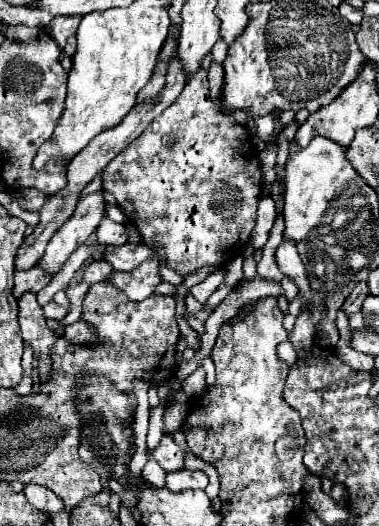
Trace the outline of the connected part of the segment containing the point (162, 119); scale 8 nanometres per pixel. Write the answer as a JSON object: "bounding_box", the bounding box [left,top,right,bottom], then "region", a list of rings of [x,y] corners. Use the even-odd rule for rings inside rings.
{"bounding_box":[104,71,262,301],"region":[[[196,71],[186,83],[180,97],[164,109],[138,139],[134,139],[108,167],[104,169],[104,191],[112,193],[128,217],[142,235],[142,243],[152,247],[154,257],[144,261],[140,267],[128,273],[112,273],[106,281],[122,289],[128,299],[142,301],[154,293],[156,285],[162,283],[160,275],[160,251],[164,249],[164,259],[170,269],[178,275],[188,277],[202,267],[226,265],[236,255],[244,251],[244,245],[250,241],[250,231],[256,225],[256,205],[262,195],[262,173],[258,157],[248,145],[250,131],[244,125],[238,125],[228,115],[220,113],[208,97],[208,79],[206,71]],[[232,189],[238,191],[238,199],[232,199]]]}

